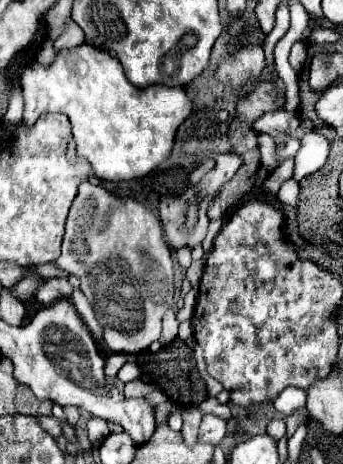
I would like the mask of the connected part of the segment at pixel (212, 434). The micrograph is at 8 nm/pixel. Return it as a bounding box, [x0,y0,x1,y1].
[198,414,226,446]

